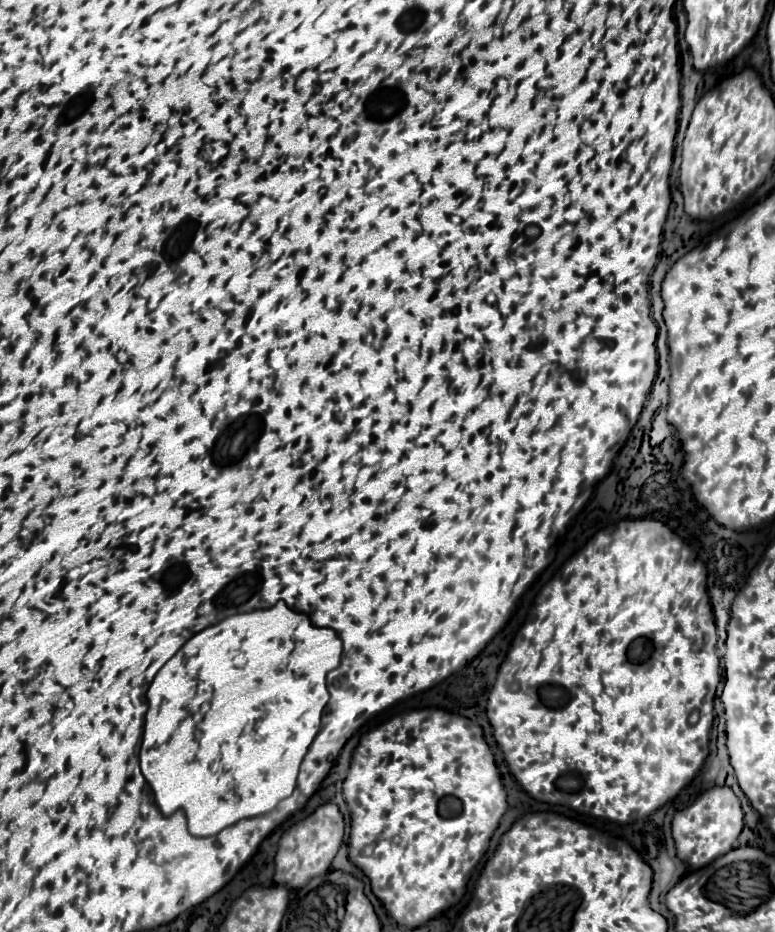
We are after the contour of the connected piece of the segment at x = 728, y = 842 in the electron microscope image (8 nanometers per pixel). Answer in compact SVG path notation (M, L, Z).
M729 786L709 788L691 806L675 814L671 828L677 846L677 856L693 870L703 868L721 854L727 854L733 848L733 842L737 840L739 832L743 830L743 810L739 798Z

